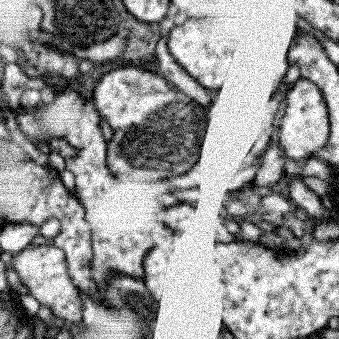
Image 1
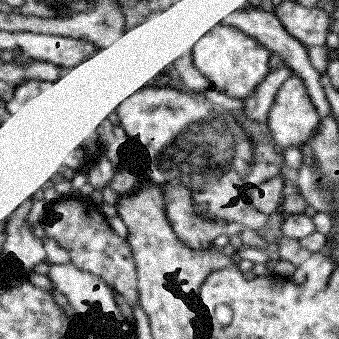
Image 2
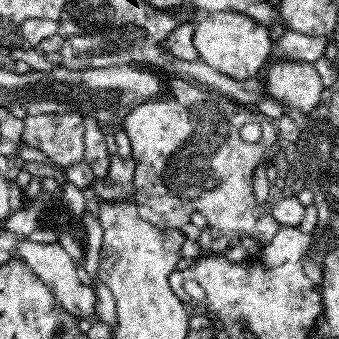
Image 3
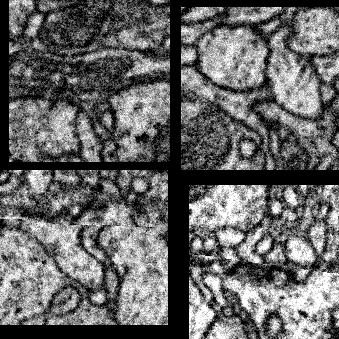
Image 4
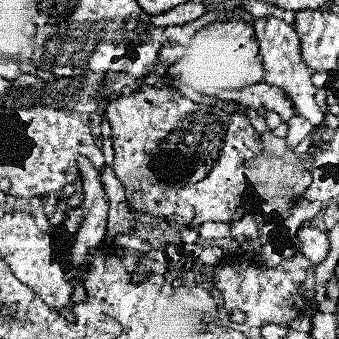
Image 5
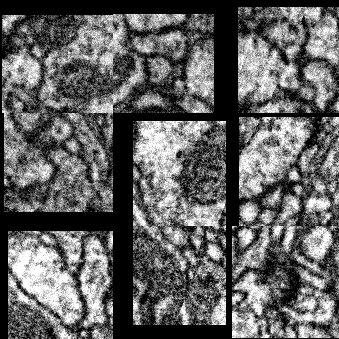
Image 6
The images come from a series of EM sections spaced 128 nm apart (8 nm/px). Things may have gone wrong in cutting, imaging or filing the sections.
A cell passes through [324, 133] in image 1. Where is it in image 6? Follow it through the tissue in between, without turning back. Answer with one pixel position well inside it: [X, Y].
[324, 42]

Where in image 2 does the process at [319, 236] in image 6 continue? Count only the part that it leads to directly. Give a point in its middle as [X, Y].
[298, 226]

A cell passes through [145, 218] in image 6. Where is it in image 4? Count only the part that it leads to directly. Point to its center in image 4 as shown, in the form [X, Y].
[31, 128]

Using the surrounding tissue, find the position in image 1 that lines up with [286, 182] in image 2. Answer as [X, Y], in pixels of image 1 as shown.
[298, 168]

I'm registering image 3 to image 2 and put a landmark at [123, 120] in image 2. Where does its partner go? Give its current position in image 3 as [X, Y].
[129, 128]

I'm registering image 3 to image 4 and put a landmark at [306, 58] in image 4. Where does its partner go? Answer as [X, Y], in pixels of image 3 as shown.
[305, 40]

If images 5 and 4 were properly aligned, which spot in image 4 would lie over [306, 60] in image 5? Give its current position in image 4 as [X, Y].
[313, 58]

